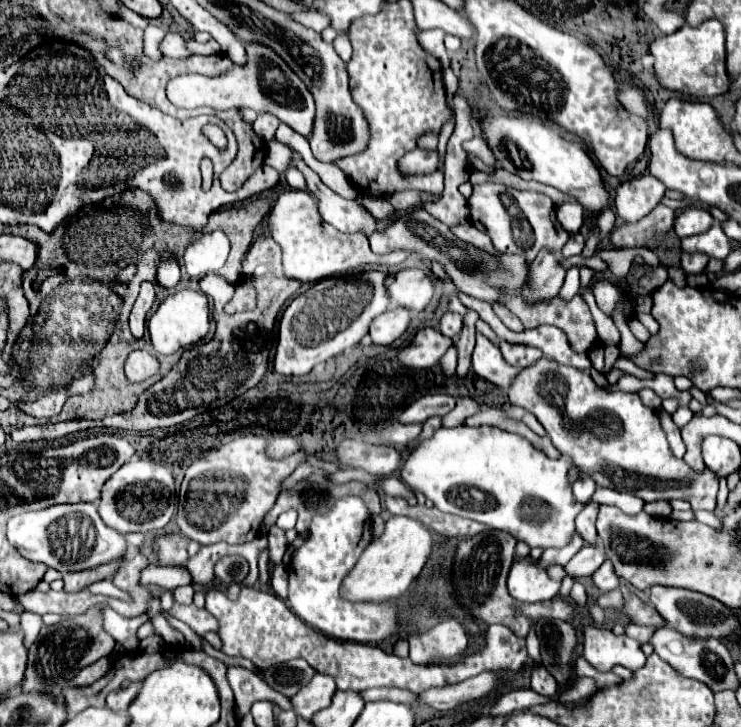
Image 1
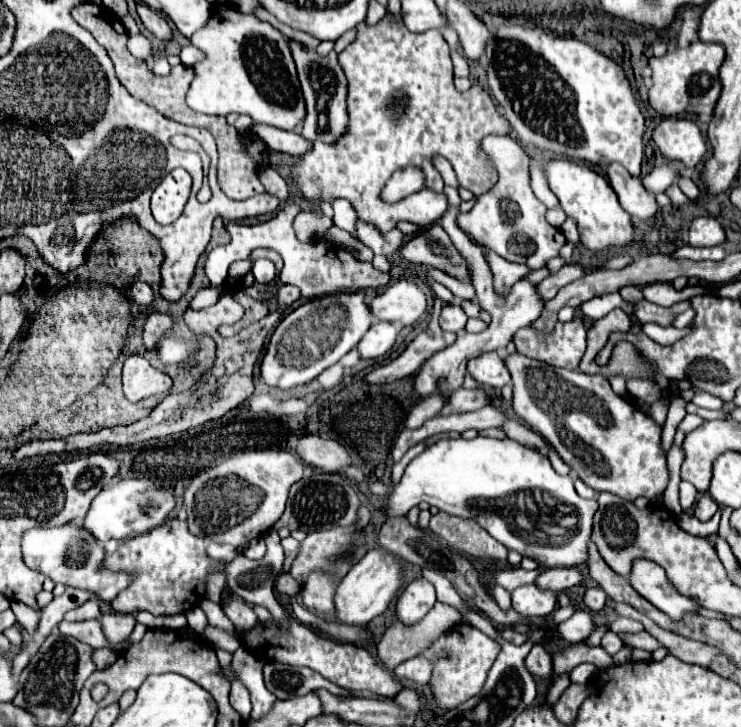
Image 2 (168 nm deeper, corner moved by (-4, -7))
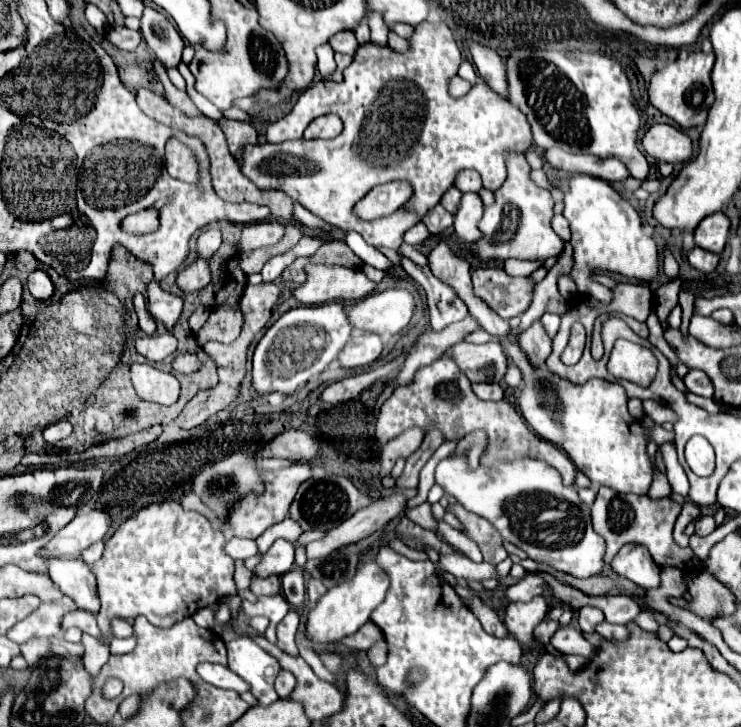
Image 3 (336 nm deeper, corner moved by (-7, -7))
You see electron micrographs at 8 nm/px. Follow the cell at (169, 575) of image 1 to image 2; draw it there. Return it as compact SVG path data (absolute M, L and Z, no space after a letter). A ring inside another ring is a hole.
M75 522L55 528L33 528L23 534L23 560L29 568L49 576L53 582L61 582L65 586L75 586L83 590L91 590L99 600L111 602L129 582L133 582L133 574L117 574L113 570L105 570L105 550L97 544L97 538L87 534L87 530Z

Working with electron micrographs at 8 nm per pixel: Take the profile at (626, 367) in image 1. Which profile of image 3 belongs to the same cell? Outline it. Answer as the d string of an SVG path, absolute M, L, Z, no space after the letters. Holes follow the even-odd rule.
M688 370L688 374L684 376L684 384L692 394L714 396L714 386L712 386L708 374L702 370Z

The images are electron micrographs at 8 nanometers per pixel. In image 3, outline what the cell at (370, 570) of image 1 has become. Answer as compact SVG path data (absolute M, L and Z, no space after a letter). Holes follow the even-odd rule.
M366 560L358 570L352 582L342 582L334 588L330 588L318 604L310 610L308 622L306 622L306 638L312 644L334 644L342 638L354 634L360 626L364 626L372 614L372 610L384 600L384 594L388 590L388 574L376 566L374 560Z

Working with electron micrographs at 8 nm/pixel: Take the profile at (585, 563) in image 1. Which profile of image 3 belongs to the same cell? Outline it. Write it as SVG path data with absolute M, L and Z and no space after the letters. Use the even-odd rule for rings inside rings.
M526 574L522 580L510 584L506 588L506 600L508 602L528 602L534 596L540 596L548 586L544 584L544 580L536 574Z

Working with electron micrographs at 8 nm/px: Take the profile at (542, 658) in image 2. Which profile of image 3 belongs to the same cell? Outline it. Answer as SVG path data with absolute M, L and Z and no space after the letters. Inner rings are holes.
M544 618L542 624L534 630L534 634L536 634L536 638L538 638L540 642L548 642L556 630L558 630L558 622L552 620L552 618Z

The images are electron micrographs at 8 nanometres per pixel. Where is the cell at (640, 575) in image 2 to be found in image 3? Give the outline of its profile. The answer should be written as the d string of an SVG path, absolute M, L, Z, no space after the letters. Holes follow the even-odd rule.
M624 546L610 566L618 576L632 580L634 584L652 590L660 584L660 568L652 562L652 556L644 546Z

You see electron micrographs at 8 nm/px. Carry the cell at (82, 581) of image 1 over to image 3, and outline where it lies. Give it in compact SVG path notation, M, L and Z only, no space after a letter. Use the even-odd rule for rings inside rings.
M40 604L28 618L14 624L6 636L16 642L24 644L32 638L50 638L60 632L60 622L66 612L64 604Z

